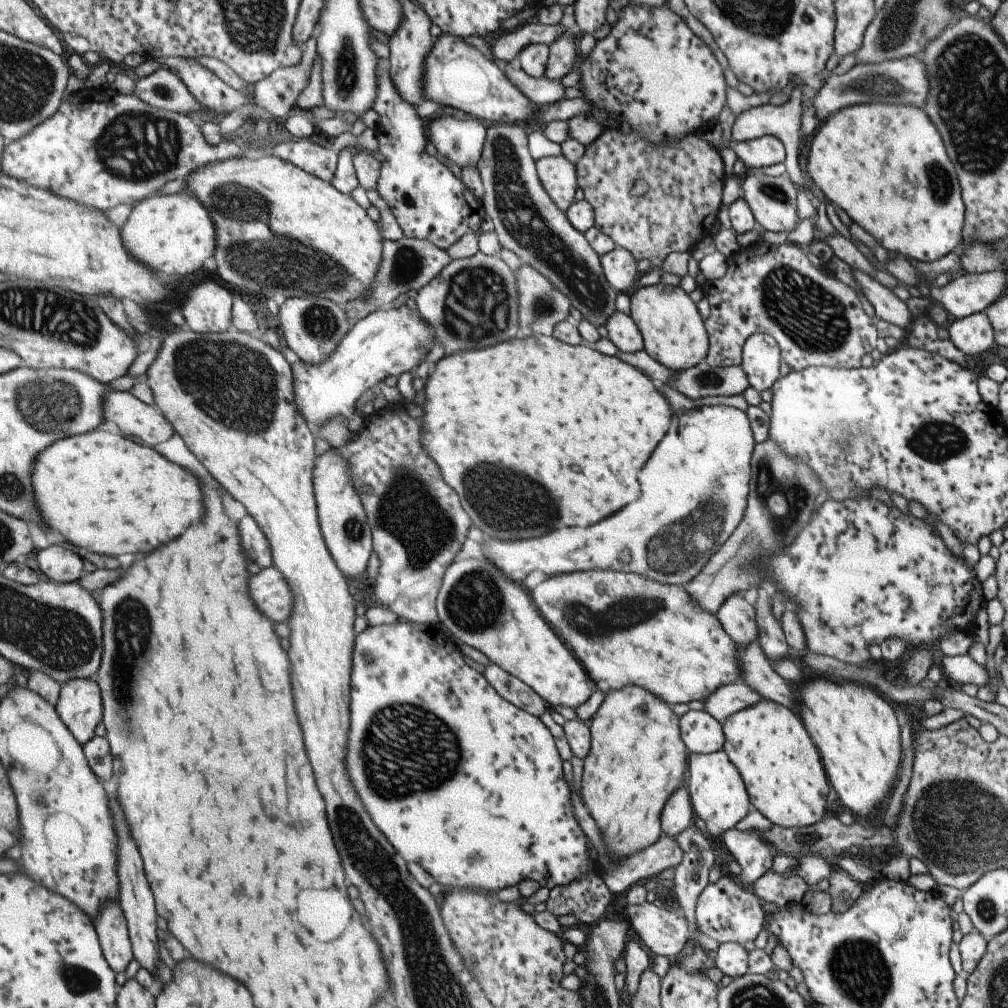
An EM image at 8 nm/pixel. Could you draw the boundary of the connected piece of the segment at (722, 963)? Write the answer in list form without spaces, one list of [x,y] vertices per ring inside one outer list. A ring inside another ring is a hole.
[[[718,943],[713,956],[714,966],[723,976],[727,975],[734,979],[748,972],[748,952],[739,943]]]

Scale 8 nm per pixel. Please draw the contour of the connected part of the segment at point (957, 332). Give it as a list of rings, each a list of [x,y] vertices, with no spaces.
[[[983,311],[960,319],[951,319],[947,328],[948,339],[963,354],[977,357],[981,352],[990,350],[994,344],[993,329]]]

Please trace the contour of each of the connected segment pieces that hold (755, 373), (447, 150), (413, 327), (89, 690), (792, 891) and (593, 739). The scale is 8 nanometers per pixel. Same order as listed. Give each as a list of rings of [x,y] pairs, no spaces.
[[[753,333],[741,346],[741,368],[749,387],[758,393],[771,388],[779,377],[780,348],[776,340],[765,333]]]
[[[453,115],[439,116],[428,119],[426,125],[426,137],[433,144],[436,154],[449,160],[451,164],[457,164],[461,169],[470,165],[475,167],[482,151],[482,144],[486,133],[486,124],[478,118],[459,120]]]
[[[405,303],[387,311],[376,310],[355,321],[347,334],[338,342],[337,348],[318,365],[311,367],[301,361],[290,365],[293,377],[294,401],[298,411],[306,420],[308,427],[314,432],[325,420],[335,415],[351,414],[354,412],[356,401],[364,392],[373,389],[384,378],[398,378],[403,372],[415,371],[417,367],[425,365],[428,348],[435,341],[434,328],[424,321],[416,310],[409,309]]]
[[[77,677],[61,683],[54,709],[80,745],[93,738],[95,726],[102,719],[102,700],[95,677]]]
[[[773,869],[762,874],[750,888],[763,903],[773,902],[777,907],[786,907],[800,902],[802,894],[808,889],[798,879],[788,879],[778,875]]]
[[[636,686],[605,691],[597,711],[586,722],[590,730],[589,752],[583,759],[580,795],[597,827],[595,845],[602,842],[615,861],[622,861],[651,846],[663,834],[660,812],[669,795],[681,784],[688,753],[681,742],[678,718],[660,699]]]

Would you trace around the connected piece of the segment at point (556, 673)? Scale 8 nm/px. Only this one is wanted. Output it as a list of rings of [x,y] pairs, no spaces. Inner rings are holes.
[[[469,556],[457,562],[452,561],[442,574],[434,605],[437,622],[449,630],[455,641],[478,650],[501,670],[524,682],[546,702],[548,709],[552,709],[553,706],[568,706],[575,709],[591,696],[590,678],[548,627],[537,607],[532,603],[529,592],[522,584],[509,580],[485,557]]]

